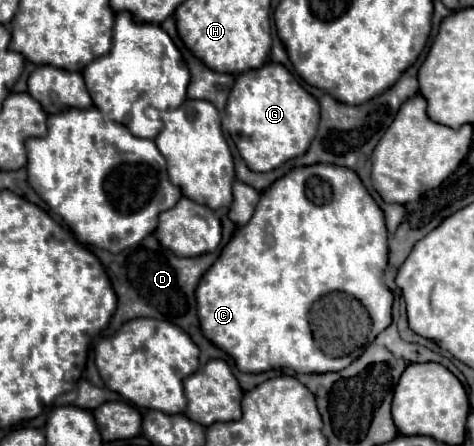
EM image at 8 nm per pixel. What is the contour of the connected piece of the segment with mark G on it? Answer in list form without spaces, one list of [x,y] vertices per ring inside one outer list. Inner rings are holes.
[[[265,63],[259,69],[237,75],[227,101],[227,131],[251,171],[271,171],[289,159],[301,157],[319,123],[319,103],[279,63]]]

